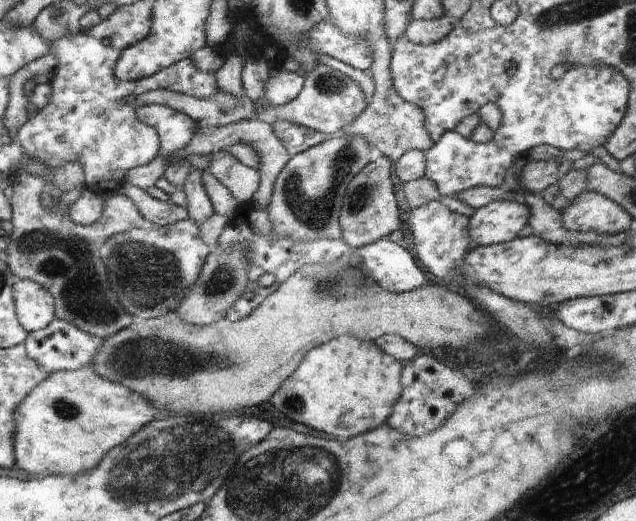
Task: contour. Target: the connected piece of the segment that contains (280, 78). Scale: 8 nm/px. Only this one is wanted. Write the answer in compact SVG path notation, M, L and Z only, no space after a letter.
M279 61L277 64L279 75L265 81L263 94L259 96L258 104L255 105L256 112L258 112L259 106L269 108L273 105L284 105L291 102L294 98L297 98L304 85L305 75L285 71L280 68Z

